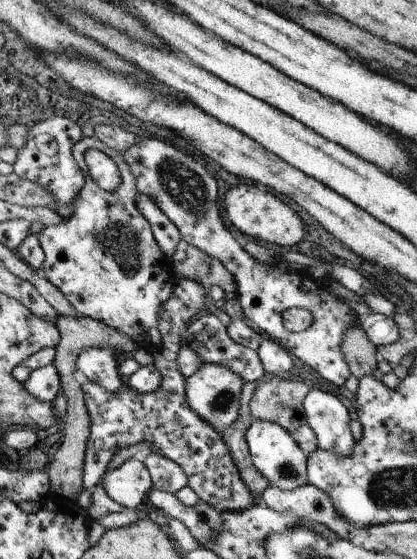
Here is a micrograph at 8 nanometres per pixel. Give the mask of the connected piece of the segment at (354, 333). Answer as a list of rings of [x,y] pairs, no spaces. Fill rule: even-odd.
[[[353,325],[349,331],[345,331],[344,359],[358,380],[371,376],[373,369],[377,368],[380,358],[376,347],[360,325]]]

